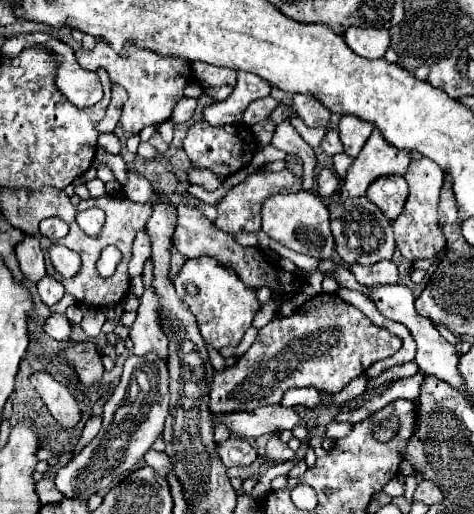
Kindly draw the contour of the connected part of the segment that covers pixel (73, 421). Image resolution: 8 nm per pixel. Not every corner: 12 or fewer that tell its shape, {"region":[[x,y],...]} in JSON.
{"region":[[48,372],[30,382],[64,430],[80,422],[82,410],[66,386]]}

